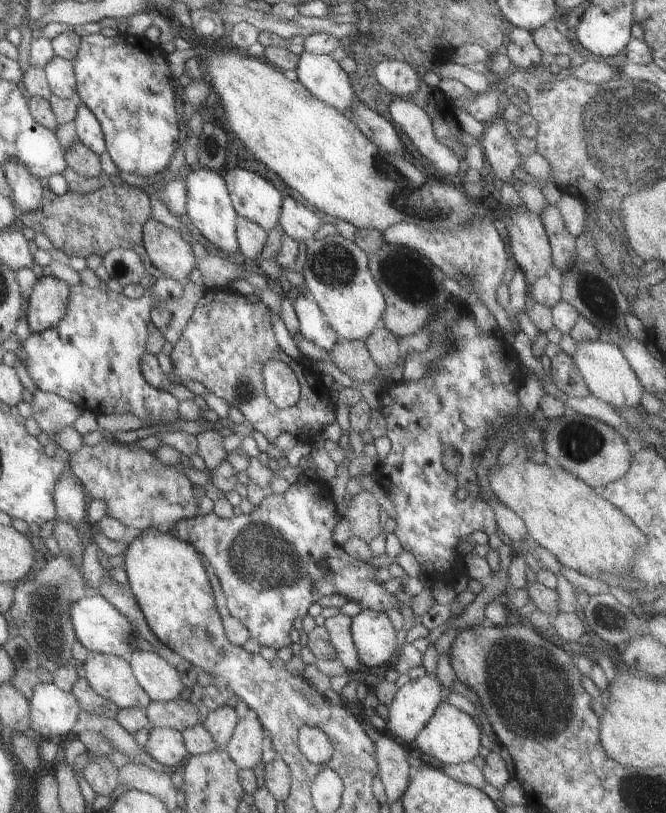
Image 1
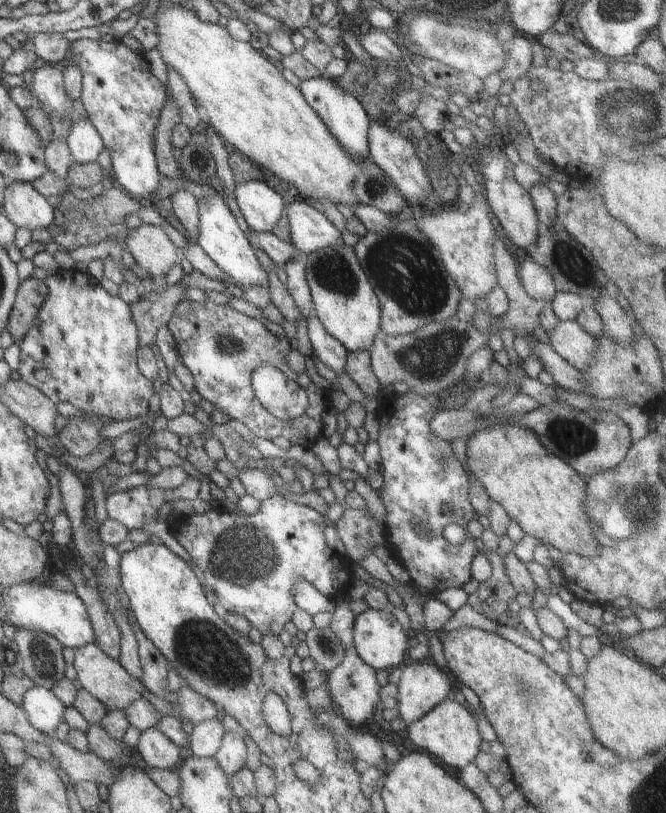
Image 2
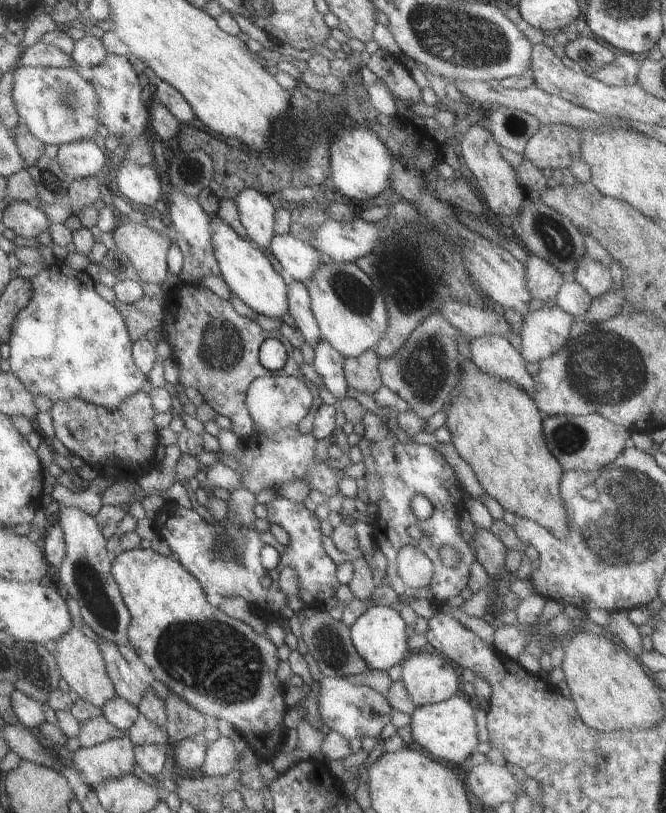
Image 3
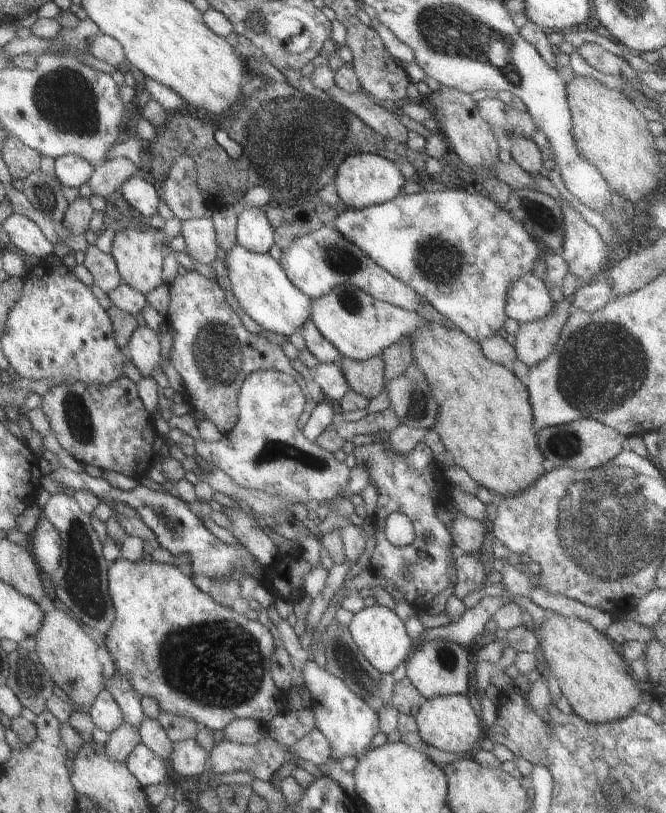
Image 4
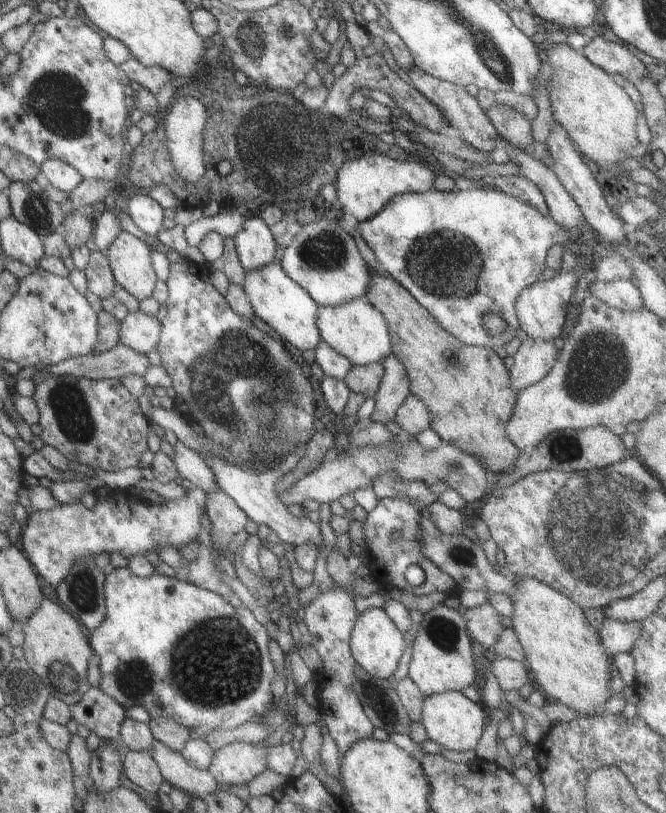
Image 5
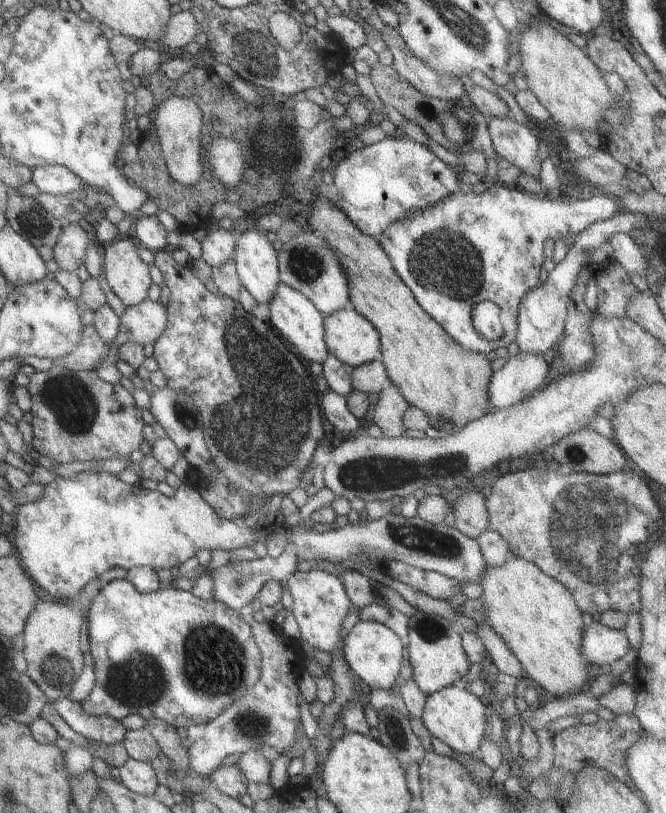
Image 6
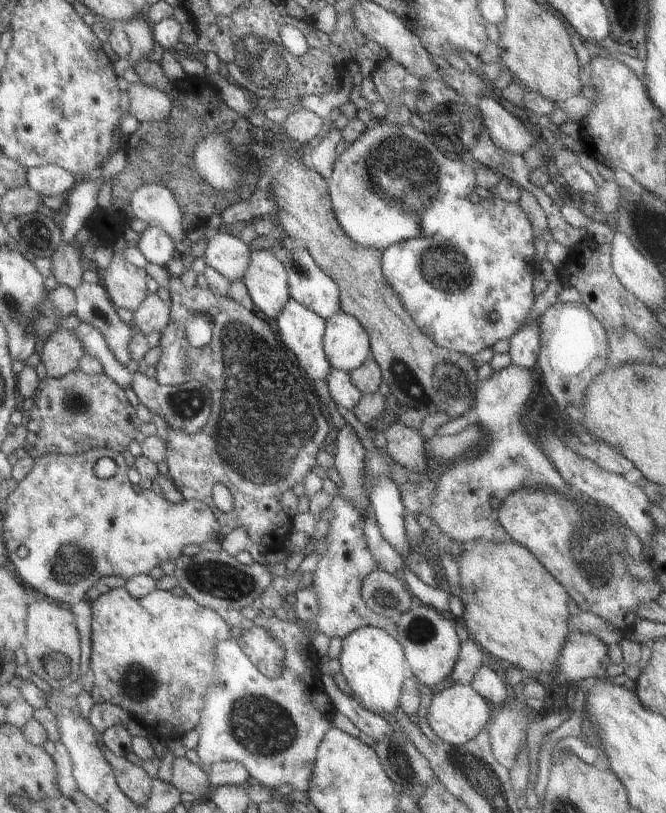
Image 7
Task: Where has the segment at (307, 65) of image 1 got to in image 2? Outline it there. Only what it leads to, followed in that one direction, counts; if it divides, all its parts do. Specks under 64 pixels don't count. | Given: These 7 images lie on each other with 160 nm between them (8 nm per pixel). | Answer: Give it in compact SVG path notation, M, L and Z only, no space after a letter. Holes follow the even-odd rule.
M319 74L316 77L302 80L298 87L303 95L305 102L317 113L317 116L328 126L331 134L337 142L354 159L369 159L367 154L367 126L369 117L367 116L362 104L347 94L333 79Z

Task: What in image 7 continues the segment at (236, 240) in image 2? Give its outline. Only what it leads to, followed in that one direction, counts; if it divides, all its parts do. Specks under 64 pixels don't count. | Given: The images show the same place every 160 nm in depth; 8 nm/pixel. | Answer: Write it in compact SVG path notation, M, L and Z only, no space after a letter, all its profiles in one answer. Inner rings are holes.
M291 298L278 310L274 319L277 336L279 336L279 340L283 343L283 348L293 353L297 364L305 370L305 374L307 374L309 380L313 382L316 380L325 380L331 368L322 347L325 319L311 312L308 308L297 304Z

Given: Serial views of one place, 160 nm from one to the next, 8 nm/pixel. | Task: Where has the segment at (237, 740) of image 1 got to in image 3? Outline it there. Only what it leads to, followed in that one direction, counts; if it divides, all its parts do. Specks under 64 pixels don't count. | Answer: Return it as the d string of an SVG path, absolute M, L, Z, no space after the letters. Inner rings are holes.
M219 734L214 742L207 743L206 753L198 774L208 777L227 774L236 765L238 758L233 741Z

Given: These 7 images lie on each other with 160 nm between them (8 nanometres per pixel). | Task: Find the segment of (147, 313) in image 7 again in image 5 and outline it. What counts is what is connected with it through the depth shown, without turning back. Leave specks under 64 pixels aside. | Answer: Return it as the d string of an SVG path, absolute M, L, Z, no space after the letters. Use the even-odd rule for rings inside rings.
M141 310L127 312L119 320L119 343L140 354L147 354L157 347L161 324L151 314L143 314Z

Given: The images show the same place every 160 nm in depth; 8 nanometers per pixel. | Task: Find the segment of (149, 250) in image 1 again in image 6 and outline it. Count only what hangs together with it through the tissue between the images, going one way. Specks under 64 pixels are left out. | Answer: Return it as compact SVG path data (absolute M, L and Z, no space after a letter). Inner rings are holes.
M125 235L102 246L102 269L107 286L125 308L146 299L152 284L149 268L141 262L135 246Z

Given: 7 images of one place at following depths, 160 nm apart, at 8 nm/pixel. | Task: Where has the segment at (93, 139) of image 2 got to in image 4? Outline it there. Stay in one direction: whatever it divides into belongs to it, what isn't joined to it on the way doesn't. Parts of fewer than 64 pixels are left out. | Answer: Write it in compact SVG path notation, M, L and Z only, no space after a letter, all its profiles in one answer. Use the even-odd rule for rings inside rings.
M64 154L54 158L53 172L54 177L62 186L78 188L86 182L95 170L96 165L87 162L80 156L74 154Z

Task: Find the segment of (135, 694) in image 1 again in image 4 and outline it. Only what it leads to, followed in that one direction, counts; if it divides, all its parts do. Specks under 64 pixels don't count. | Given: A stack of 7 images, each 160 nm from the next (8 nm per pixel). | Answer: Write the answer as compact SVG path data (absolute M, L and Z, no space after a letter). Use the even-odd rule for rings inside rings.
M60 606L44 612L44 620L40 629L34 634L36 640L33 651L39 662L45 667L47 674L55 685L75 703L75 705L89 706L93 699L104 688L106 678L101 675L101 664L97 659L98 646L83 632L81 624Z

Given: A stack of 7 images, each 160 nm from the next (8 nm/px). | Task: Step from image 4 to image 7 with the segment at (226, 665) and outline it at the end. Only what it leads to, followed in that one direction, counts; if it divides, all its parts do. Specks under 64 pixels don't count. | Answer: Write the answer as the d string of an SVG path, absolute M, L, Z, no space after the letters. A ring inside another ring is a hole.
M123 587L110 588L105 594L100 594L96 600L90 605L90 661L89 668L93 671L93 682L89 696L91 702L109 702L122 708L133 719L137 720L145 730L149 732L149 738L157 738L157 740L169 740L169 738L177 738L183 736L197 724L200 710L204 705L205 692L210 684L212 671L214 670L214 646L220 641L229 638L230 627L217 615L214 610L202 607L187 595L175 596L169 591L153 589L141 598L133 598ZM252 625L250 629L243 630L239 636L239 647L263 676L277 676L282 671L284 653L280 643L261 627Z

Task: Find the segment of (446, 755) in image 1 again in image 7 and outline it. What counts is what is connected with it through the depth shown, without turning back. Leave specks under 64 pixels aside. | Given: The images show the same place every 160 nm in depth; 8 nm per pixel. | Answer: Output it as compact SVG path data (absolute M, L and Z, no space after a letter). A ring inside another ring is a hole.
M455 683L433 695L426 709L427 724L437 735L437 738L440 738L444 743L451 746L461 746L484 727L491 713L491 708L491 704L479 696L469 684Z

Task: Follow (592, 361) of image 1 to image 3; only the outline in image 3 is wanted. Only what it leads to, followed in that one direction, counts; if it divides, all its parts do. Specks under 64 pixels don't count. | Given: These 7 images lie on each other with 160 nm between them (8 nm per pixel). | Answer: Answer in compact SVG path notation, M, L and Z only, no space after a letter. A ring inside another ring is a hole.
M556 306L525 312L524 321L518 328L520 355L524 362L540 361L556 353L570 337L570 328L575 322L576 317Z

